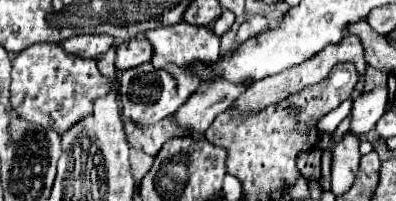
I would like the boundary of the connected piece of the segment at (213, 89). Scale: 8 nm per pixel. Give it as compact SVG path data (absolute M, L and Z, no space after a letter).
M222 79L204 83L178 113L174 113L174 123L178 127L190 127L196 133L204 133L218 113L226 111L246 89L248 85L234 85Z

